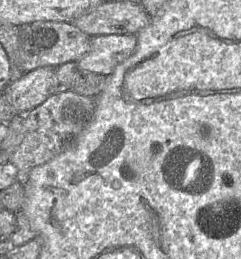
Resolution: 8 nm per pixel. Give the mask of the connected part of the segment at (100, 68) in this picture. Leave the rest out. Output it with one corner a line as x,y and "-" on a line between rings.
136,34
93,36
88,53
76,64
79,71
94,72
106,77
134,53
136,46

